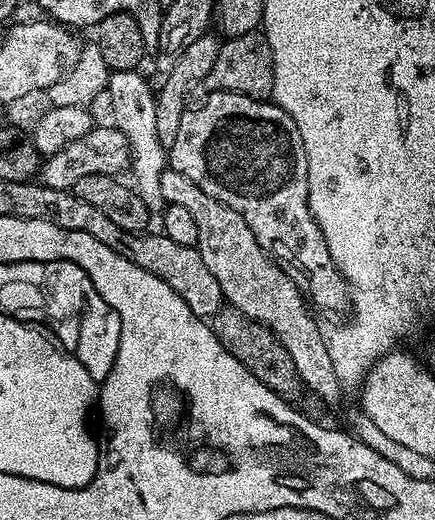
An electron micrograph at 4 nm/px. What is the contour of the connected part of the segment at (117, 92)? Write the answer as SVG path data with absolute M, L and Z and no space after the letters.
M135 69L109 72L106 97L112 100L111 124L124 132L126 143L130 147L130 174L132 173L131 180L134 182L135 192L140 194L150 211L156 211L165 204L160 180L166 167L166 151L158 139L156 130L154 89L148 86L148 81L142 74L143 72Z

